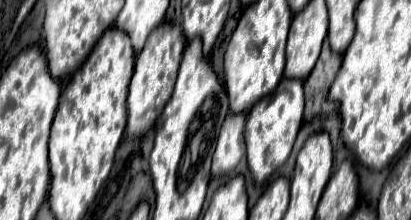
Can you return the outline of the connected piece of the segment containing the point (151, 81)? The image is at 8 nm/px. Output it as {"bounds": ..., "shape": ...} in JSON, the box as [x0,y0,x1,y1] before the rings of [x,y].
{"bounds":[127,23,185,141],"shape":[[[163,23],[149,35],[143,51],[137,55],[135,73],[133,73],[133,79],[129,85],[129,97],[127,97],[127,109],[129,109],[127,139],[129,141],[141,139],[155,125],[157,117],[161,115],[165,103],[169,101],[169,97],[173,93],[173,85],[177,79],[183,49],[185,49],[185,37],[183,37],[181,27]]]}

